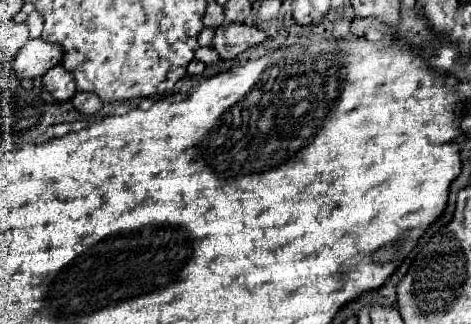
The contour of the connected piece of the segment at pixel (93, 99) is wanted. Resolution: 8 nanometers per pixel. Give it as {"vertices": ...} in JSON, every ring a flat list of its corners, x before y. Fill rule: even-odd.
{"vertices":[[78,92,72,98,72,104,82,114,94,114,94,112,98,112,102,108,102,100,98,100,98,96,94,96,92,92]]}

